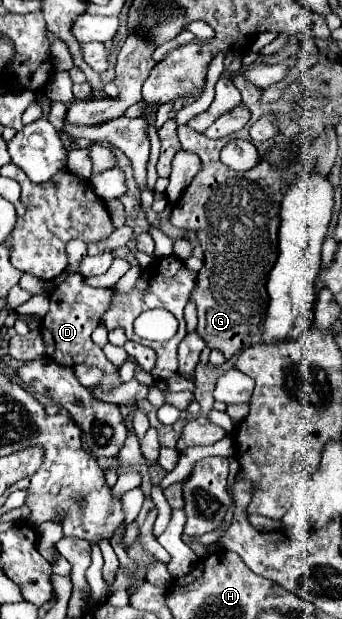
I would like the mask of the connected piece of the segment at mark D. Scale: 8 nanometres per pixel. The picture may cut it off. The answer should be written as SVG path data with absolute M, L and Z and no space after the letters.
M68 275L68 279L54 287L48 297L50 297L50 309L42 319L42 339L48 349L48 357L62 365L62 367L76 367L76 365L86 365L86 367L98 367L104 371L102 381L96 385L100 391L108 393L114 387L122 385L120 379L120 369L104 355L104 351L90 339L92 331L98 327L102 321L102 315L108 311L112 303L112 289L96 289L84 283L82 275Z

